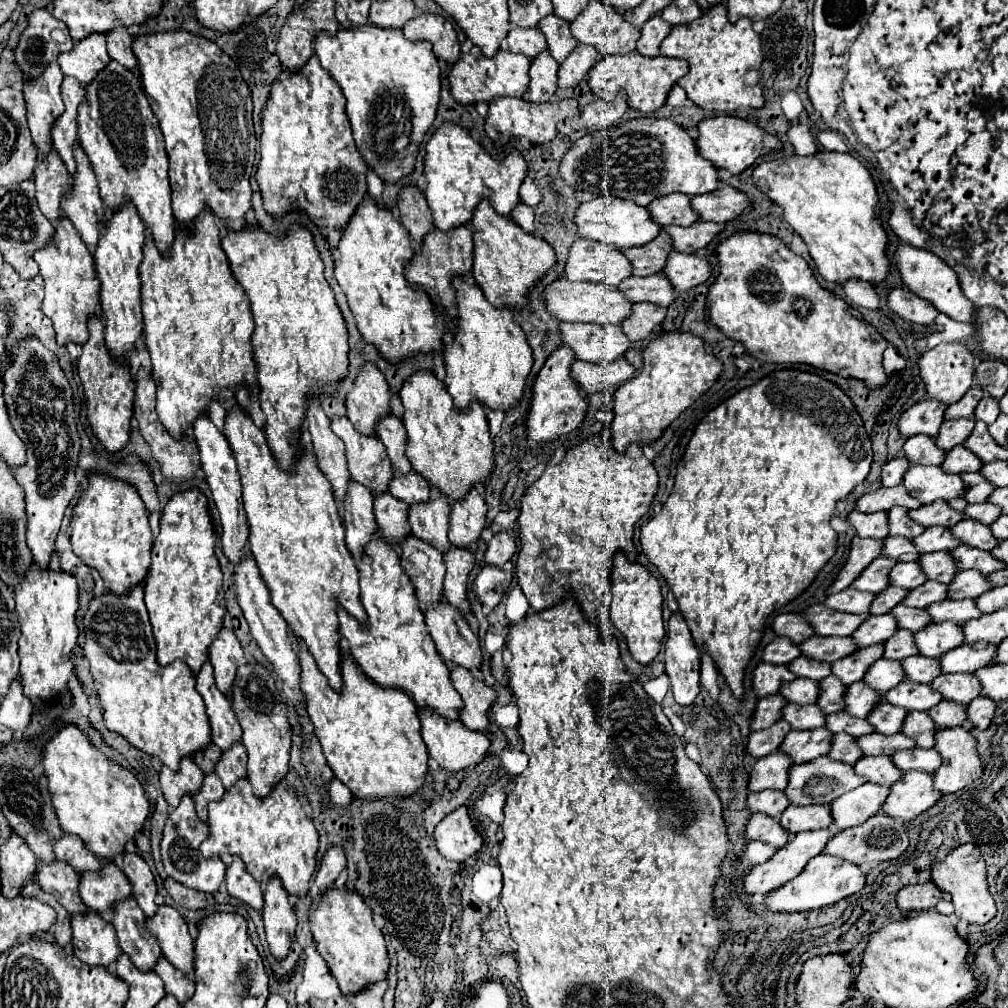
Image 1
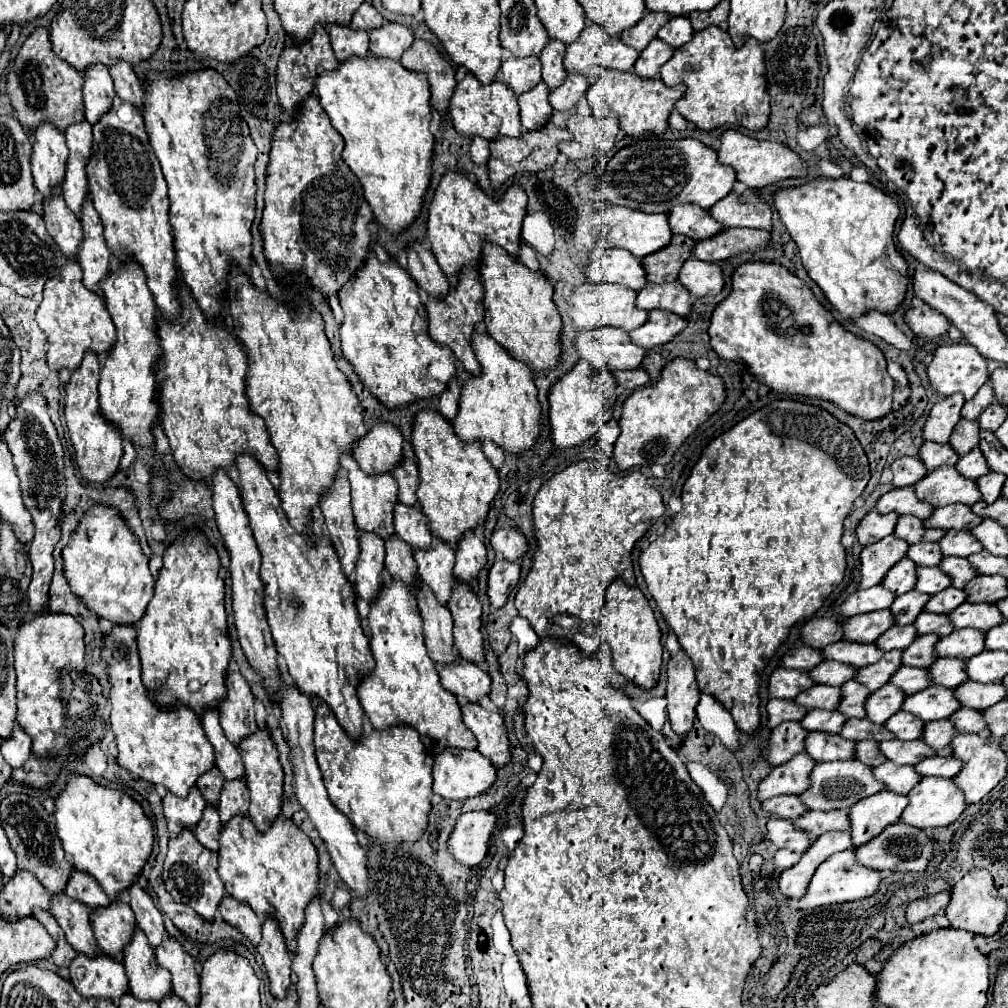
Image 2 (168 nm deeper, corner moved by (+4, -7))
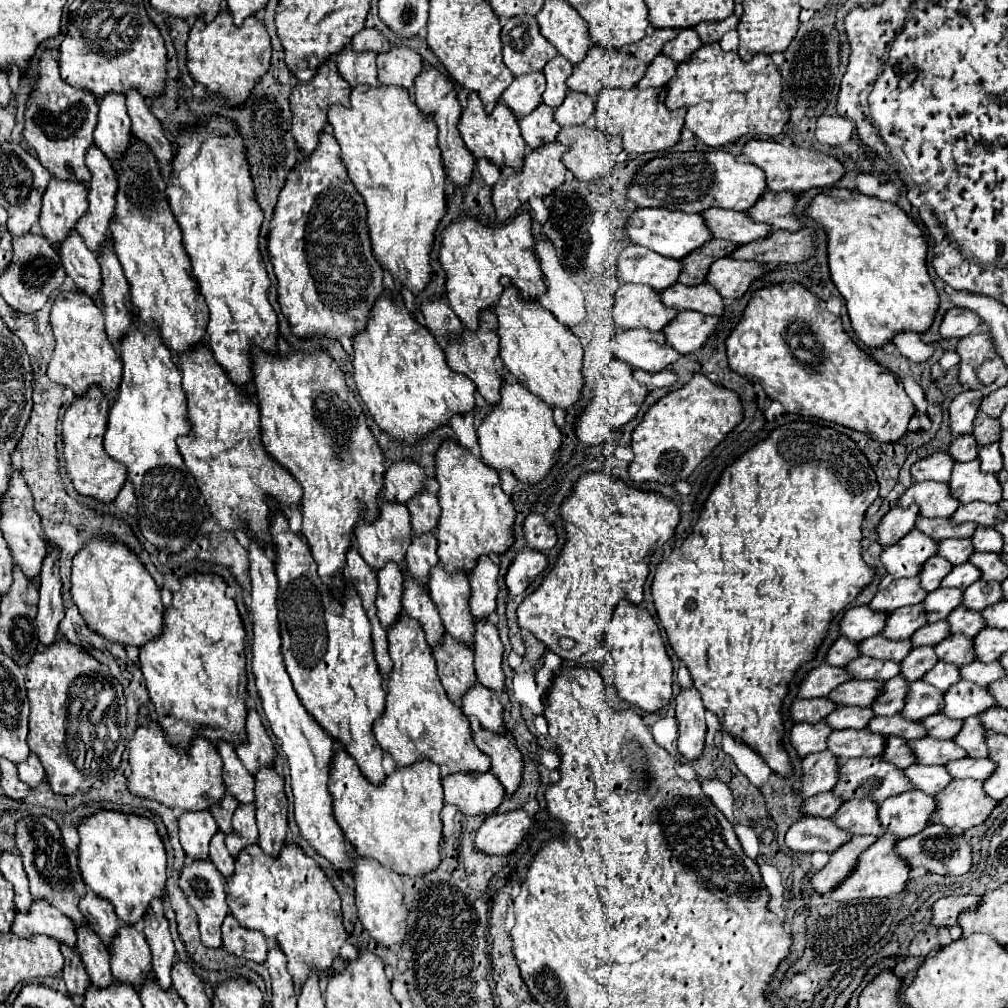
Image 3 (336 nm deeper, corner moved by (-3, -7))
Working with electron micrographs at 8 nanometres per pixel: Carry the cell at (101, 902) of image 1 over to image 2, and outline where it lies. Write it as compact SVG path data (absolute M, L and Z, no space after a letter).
M116 901L116 905L106 905L104 909L92 909L90 923L102 953L120 957L124 945L130 941L136 927L132 907L126 901Z

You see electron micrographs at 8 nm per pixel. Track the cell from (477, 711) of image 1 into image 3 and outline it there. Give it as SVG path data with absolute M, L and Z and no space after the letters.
M477 729L473 735L475 745L491 757L491 773L501 781L507 795L513 795L521 783L523 757L509 737L499 737L491 731Z

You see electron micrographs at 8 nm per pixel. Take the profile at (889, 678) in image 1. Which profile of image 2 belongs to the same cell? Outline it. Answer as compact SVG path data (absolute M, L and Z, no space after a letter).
M902 665L900 669L896 669L896 673L890 677L888 683L896 685L898 689L902 689L906 695L918 693L918 691L922 691L922 689L926 689L926 687L932 685L926 669L906 667L906 665Z

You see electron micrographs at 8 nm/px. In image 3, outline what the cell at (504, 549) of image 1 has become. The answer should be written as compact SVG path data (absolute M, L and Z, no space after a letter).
M531 513L525 523L523 523L523 531L525 531L525 541L527 547L537 549L537 551L547 551L557 543L557 531L553 525L549 525L545 521L543 515Z

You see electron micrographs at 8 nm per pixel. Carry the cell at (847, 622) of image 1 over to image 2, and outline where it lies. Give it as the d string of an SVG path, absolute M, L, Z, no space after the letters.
M882 609L876 613L844 617L840 625L844 633L842 639L858 641L858 643L872 643L878 639L878 635L882 635L886 629L894 625L894 619L892 619L890 609Z

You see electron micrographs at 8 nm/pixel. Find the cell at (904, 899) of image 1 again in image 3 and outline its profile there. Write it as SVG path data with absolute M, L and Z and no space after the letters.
M961 895L961 897L943 897L933 905L933 925L937 927L951 927L957 925L959 913L971 911L979 907L981 897L977 895Z

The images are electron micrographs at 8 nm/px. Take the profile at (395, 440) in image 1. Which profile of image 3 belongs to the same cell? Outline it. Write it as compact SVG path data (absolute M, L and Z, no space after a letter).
M423 491L423 495L417 495L417 499L413 499L413 505L407 507L411 513L411 525L415 535L427 535L435 531L441 515L441 507L435 495Z

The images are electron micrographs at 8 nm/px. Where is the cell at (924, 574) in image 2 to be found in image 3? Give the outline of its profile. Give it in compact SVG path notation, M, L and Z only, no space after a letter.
M963 563L963 565L957 565L957 567L941 581L941 585L943 585L943 587L967 589L971 583L975 583L975 581L979 581L979 579L981 579L979 569L975 569L975 565L971 565L971 563Z

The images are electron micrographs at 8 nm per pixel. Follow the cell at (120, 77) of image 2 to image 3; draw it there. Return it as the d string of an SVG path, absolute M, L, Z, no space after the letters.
M137 91L127 93L127 113L131 117L131 133L135 137L139 137L139 141L143 141L151 149L151 153L155 153L155 159L159 161L161 173L169 175L171 161L173 161L171 141L167 139L159 121L153 117L145 99Z

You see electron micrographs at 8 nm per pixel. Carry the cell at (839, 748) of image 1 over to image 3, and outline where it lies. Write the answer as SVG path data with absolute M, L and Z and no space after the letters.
M889 737L887 739L887 747L885 747L885 753L883 753L883 759L891 761L899 769L907 769L909 765L917 763L915 761L915 753L911 753L909 743L903 737Z

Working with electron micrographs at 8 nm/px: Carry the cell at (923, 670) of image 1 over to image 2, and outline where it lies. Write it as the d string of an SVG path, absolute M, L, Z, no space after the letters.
M936 659L928 667L928 675L932 675L934 685L944 685L944 687L954 689L966 681L964 661L960 661L960 659Z

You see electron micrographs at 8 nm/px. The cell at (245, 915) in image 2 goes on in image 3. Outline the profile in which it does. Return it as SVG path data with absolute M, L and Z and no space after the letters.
M227 915L223 921L223 945L221 947L227 953L243 957L247 961L265 963L267 959L267 939L263 937L263 933L243 929L231 915Z

